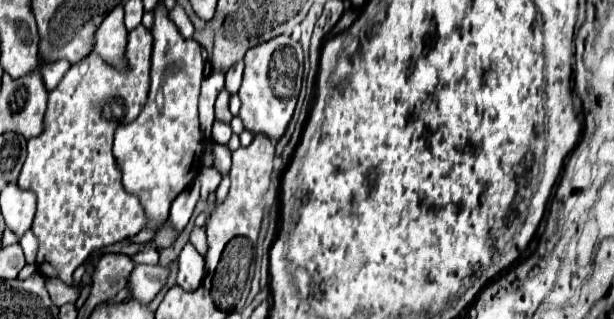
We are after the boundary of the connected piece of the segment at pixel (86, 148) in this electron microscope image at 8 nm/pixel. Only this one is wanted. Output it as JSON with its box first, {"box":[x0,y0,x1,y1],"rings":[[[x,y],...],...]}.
{"box":[18,24,152,284],"rings":[[[140,24],[128,34],[126,56],[128,56],[130,72],[118,72],[110,68],[106,62],[102,62],[96,54],[90,54],[82,58],[80,62],[72,64],[72,68],[66,72],[62,82],[52,92],[48,92],[44,130],[40,136],[28,140],[26,162],[18,176],[18,186],[22,190],[32,190],[38,200],[36,216],[32,222],[32,232],[40,244],[36,266],[42,276],[60,278],[62,282],[72,284],[72,272],[94,250],[116,244],[128,236],[136,236],[146,224],[146,216],[144,216],[138,196],[128,194],[122,186],[122,174],[112,154],[112,134],[118,124],[128,124],[136,120],[142,106],[146,104],[150,54],[152,54],[150,30]]]}

